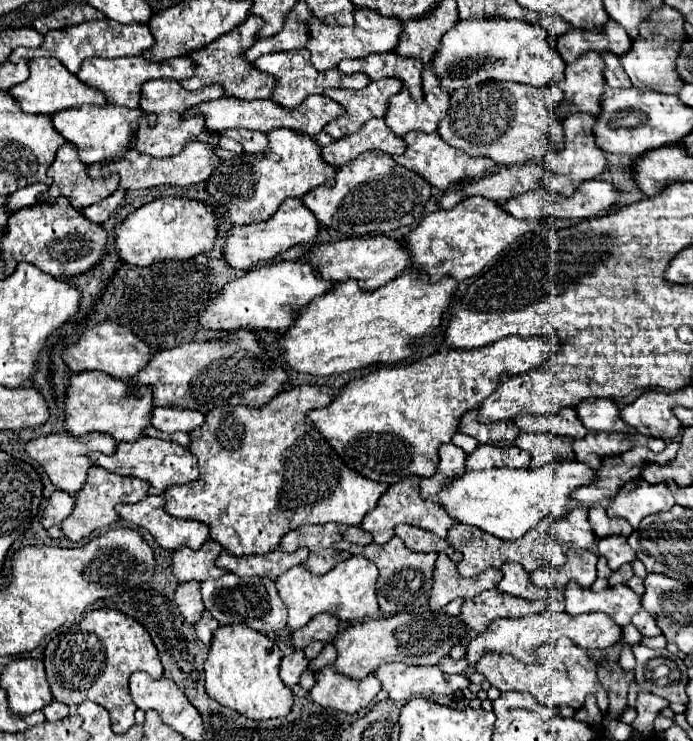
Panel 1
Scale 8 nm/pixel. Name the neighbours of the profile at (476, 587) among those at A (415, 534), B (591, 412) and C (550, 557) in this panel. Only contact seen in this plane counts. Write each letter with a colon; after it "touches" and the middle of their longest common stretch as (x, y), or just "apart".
A: touches (448, 556)
B: apart
C: touches (477, 574)

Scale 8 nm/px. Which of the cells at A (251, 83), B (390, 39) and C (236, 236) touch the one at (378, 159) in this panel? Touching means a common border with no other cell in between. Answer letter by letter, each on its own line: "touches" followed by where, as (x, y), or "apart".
A: apart
B: apart
C: touches (312, 212)

